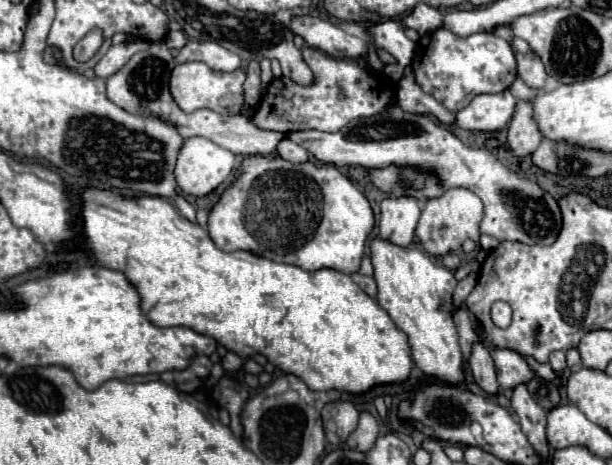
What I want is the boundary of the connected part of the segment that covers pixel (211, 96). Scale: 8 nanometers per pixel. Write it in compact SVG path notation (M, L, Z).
M203 62L179 64L171 72L171 96L183 112L195 112L199 108L209 108L219 114L239 114L243 110L243 82L247 78L245 70L235 72L215 72Z

